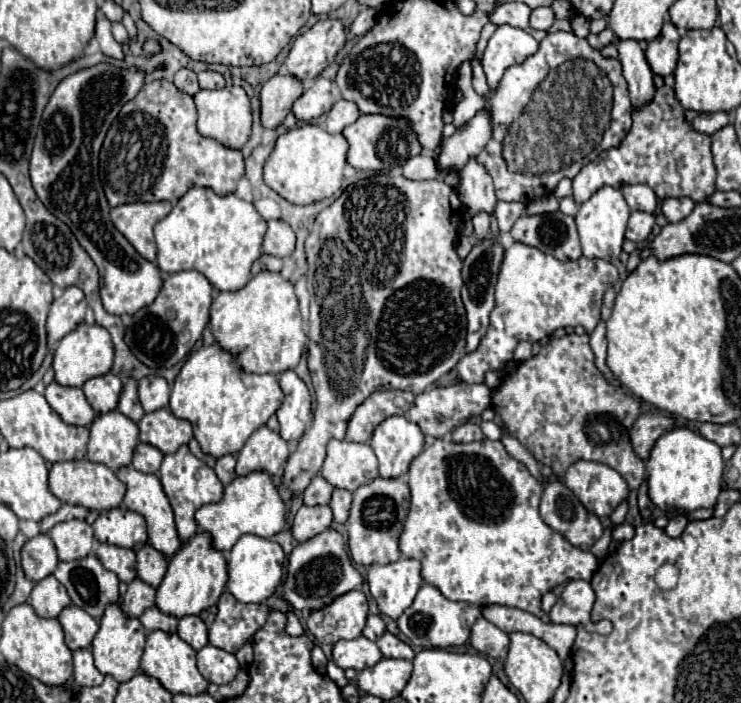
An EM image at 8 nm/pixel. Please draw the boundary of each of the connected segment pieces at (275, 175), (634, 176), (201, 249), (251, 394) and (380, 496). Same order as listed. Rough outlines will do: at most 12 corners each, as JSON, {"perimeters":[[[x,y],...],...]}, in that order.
{"perimeters":[[[304,124],[284,132],[264,182],[292,204],[332,198],[348,142]],[[674,90],[632,114],[620,148],[572,180],[574,202],[598,188],[658,186],[706,200],[716,188],[706,134]],[[190,188],[154,228],[162,272],[220,292],[250,280],[264,218]],[[216,344],[190,354],[170,412],[204,454],[242,450],[282,406],[274,374]],[[402,478],[354,490],[348,548],[356,564],[400,558],[410,512]]]}

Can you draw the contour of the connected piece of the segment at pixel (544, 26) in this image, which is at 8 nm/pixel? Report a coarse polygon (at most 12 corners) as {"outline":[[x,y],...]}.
{"outline":[[536,8],[530,28],[548,30],[554,24],[552,8]]}

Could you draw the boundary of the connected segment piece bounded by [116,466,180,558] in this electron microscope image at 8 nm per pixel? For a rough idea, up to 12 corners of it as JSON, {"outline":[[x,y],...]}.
{"outline":[[124,466],[124,506],[146,518],[148,544],[180,550],[172,506],[156,474]]}

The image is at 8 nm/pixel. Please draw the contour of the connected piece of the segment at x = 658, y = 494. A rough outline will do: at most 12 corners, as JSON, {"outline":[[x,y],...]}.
{"outline":[[688,428],[662,434],[646,468],[660,510],[714,508],[720,446]]}

